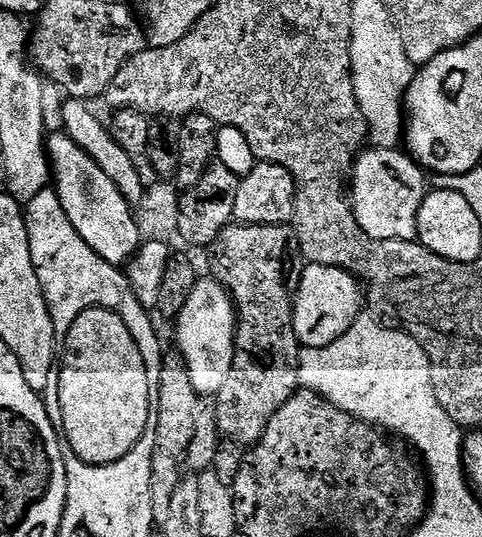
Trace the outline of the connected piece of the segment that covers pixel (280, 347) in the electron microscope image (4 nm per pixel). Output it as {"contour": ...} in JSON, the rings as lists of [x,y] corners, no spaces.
{"contour":[[[233,222],[230,223],[228,228],[222,230],[219,238],[215,238],[213,244],[209,245],[207,255],[209,255],[209,268],[213,271],[210,272],[212,279],[225,287],[225,291],[229,293],[229,297],[234,302],[237,314],[237,331],[233,338],[233,365],[231,366],[231,374],[227,378],[227,382],[223,382],[223,390],[218,392],[215,397],[217,431],[226,441],[242,446],[252,446],[263,438],[267,426],[271,426],[271,418],[275,418],[275,414],[279,414],[281,407],[298,392],[301,383],[301,379],[297,373],[299,367],[299,345],[297,335],[293,329],[293,301],[297,299],[297,287],[301,281],[303,271],[303,257],[301,255],[301,247],[299,246],[299,238],[297,237],[296,228],[287,224],[238,224]]]}

